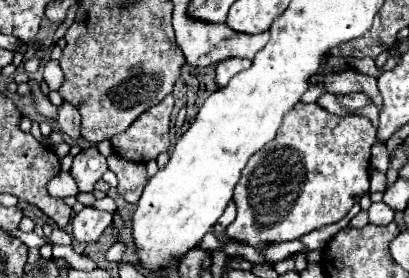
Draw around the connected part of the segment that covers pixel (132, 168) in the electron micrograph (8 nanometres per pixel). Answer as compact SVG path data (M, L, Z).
M112 154L108 158L108 168L118 176L118 192L122 194L122 198L130 204L138 202L142 196L142 190L148 182L146 166L124 160L118 154Z

